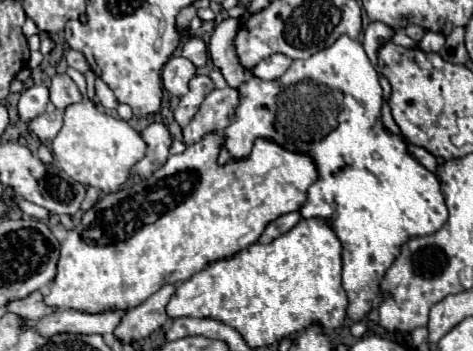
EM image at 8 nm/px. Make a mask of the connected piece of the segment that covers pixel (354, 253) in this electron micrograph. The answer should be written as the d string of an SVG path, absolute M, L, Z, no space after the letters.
M342 35L332 47L322 49L308 59L294 61L280 79L262 81L258 77L250 77L238 87L238 93L240 103L232 113L230 125L222 131L224 143L220 147L218 163L224 165L228 161L246 159L258 137L312 157L318 179L308 187L306 205L300 207L300 215L304 219L324 219L340 239L342 285L348 293L346 315L352 321L364 319L388 297L380 285L384 273L400 255L400 247L412 237L436 233L446 223L448 209L440 191L440 181L434 173L424 169L414 155L410 155L408 143L402 135L388 133L382 125L382 87L360 41L352 41Z

